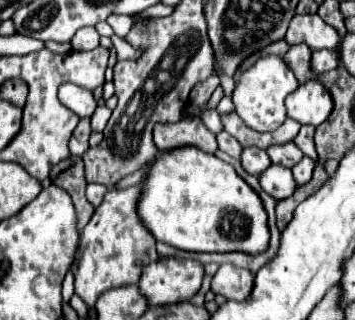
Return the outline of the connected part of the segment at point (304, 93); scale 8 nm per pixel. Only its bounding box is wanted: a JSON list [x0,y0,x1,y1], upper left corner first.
[285,79,333,127]

